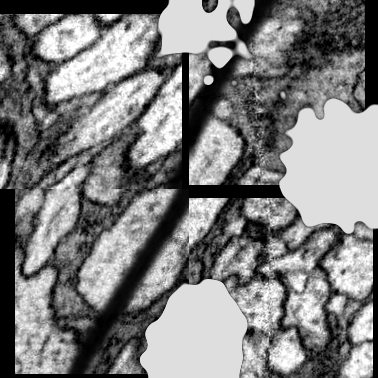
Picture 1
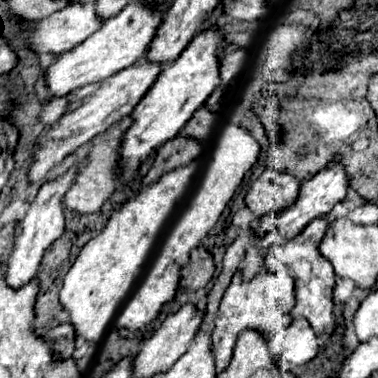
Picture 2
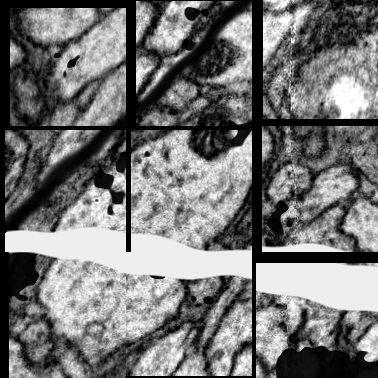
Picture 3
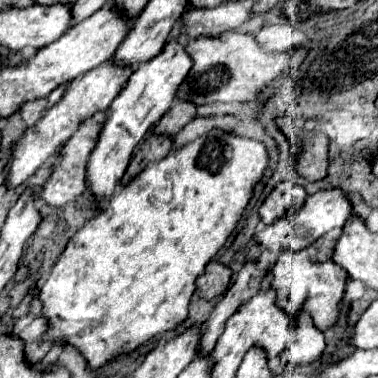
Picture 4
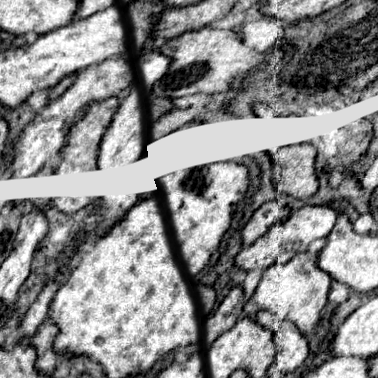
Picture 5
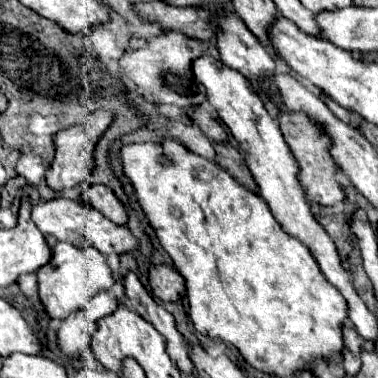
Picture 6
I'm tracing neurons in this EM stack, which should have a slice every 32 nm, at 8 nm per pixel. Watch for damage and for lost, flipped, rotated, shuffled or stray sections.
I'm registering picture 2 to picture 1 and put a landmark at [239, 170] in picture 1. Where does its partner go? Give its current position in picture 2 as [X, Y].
[255, 174]

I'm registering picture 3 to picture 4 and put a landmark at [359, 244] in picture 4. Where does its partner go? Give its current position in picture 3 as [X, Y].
[365, 215]

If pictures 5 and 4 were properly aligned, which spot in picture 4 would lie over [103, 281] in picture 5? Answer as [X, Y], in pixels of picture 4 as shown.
[86, 275]

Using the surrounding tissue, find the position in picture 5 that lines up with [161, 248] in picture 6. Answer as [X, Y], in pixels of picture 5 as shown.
[201, 269]

